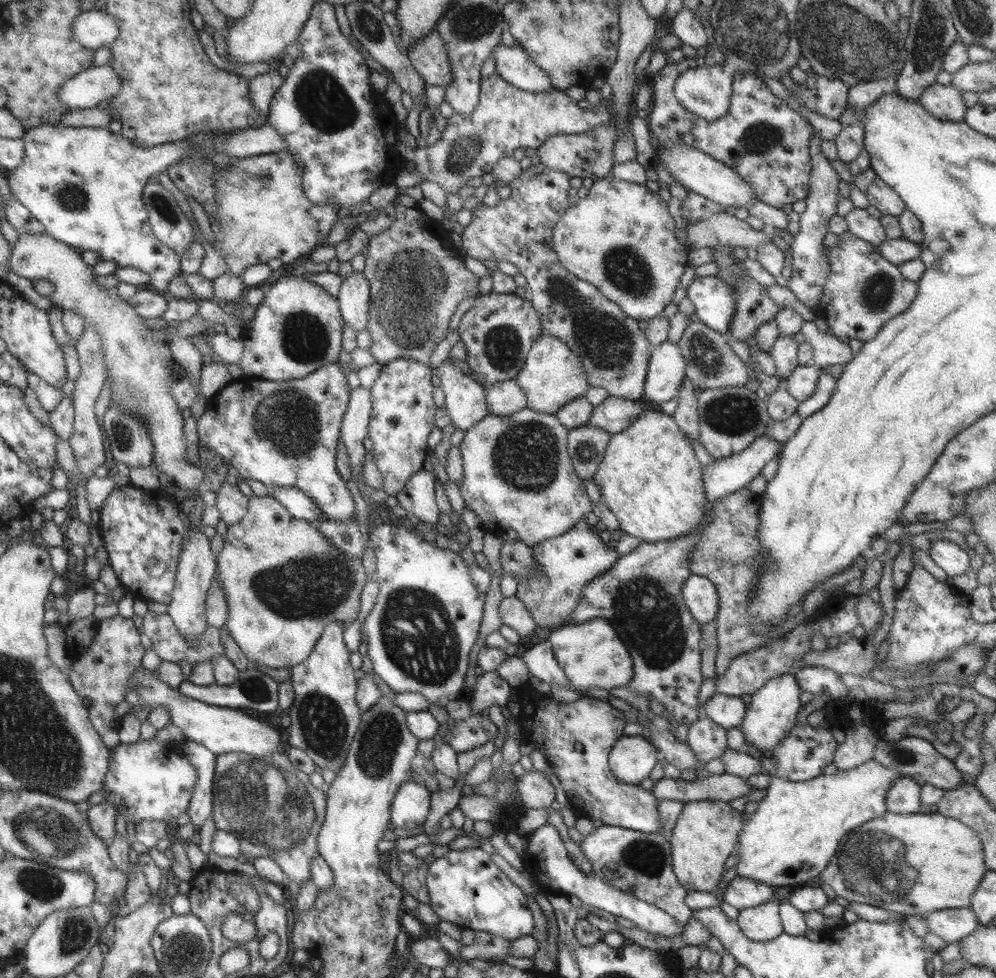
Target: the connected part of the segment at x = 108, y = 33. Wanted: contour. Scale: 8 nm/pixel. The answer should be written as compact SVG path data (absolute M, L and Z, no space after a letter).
M106 10L82 12L74 19L72 29L74 40L88 50L112 47L118 39L118 24Z

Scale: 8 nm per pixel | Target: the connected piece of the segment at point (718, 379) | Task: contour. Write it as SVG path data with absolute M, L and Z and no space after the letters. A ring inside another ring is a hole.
M694 321L685 328L678 343L687 365L685 376L689 378L698 391L724 386L746 386L750 380L748 367L728 345L727 337L721 332L708 328L702 321Z

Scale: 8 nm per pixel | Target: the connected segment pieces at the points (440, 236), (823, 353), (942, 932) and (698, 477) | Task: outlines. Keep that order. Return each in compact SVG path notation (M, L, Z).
M396 202L395 211L396 218L390 225L390 228L387 228L380 234L371 236L369 243L367 244L367 248L364 251L366 265L363 270L363 275L370 283L371 290L369 323L366 328L373 338L373 343L371 344L369 351L374 355L375 360L383 365L392 360L396 360L397 358L404 357L414 359L415 361L429 366L429 360L433 350L437 347L437 344L449 334L448 324L450 324L450 318L454 316L454 312L456 312L458 304L460 304L462 300L466 300L466 298L474 298L474 296L478 296L478 292L483 289L484 283L483 279L476 277L469 269L466 268L466 265L464 264L464 253L456 246L452 239L451 231L446 230L441 225L441 221L431 219L417 206L406 207Z
M814 320L805 321L800 331L805 341L809 342L813 348L812 364L825 368L834 364L847 365L853 359L854 352L850 346L832 333L819 330Z
M972 907L968 908L948 908L944 910L937 910L936 912L927 912L925 916L920 916L927 919L928 933L938 935L938 937L945 941L946 945L954 942L960 942L964 936L972 935L980 924L978 915L974 912Z
M651 405L626 430L612 435L593 479L600 489L601 502L620 522L620 530L642 541L655 543L684 537L704 523L707 500L703 473L691 440L680 430L675 418Z

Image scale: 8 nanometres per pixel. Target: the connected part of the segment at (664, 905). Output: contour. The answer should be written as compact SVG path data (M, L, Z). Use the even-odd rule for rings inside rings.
M602 825L583 839L579 846L592 863L592 872L608 884L665 910L680 924L686 924L693 916L694 911L684 902L687 890L673 871L671 842L662 832L645 833L621 826Z

